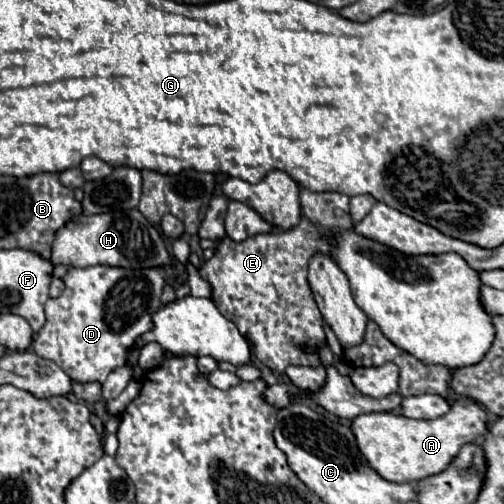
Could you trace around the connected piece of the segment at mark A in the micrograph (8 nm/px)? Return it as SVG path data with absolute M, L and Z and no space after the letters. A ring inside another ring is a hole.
M455 400L451 410L435 420L413 420L393 412L363 414L351 422L359 452L367 464L389 482L417 482L431 474L443 472L457 456L459 448L477 442L487 432L487 414L473 400Z

